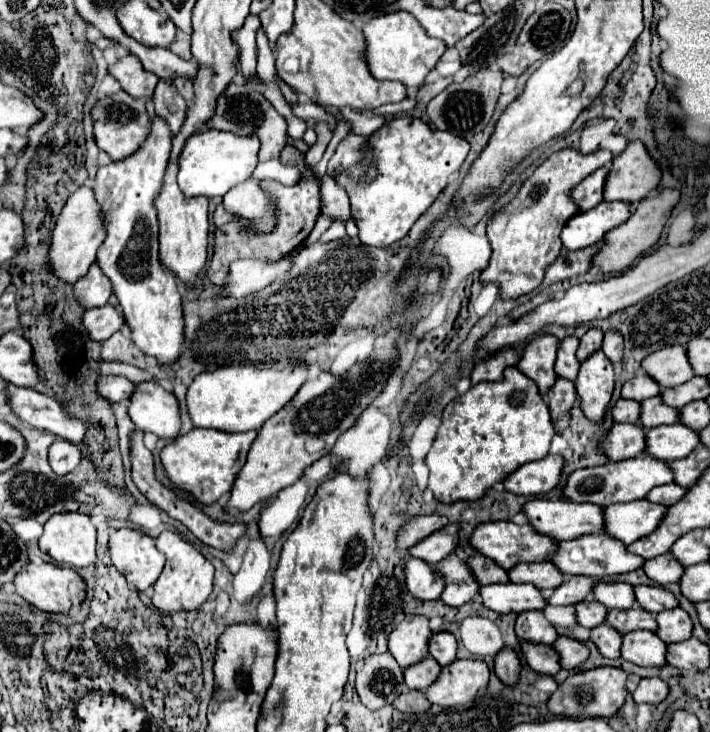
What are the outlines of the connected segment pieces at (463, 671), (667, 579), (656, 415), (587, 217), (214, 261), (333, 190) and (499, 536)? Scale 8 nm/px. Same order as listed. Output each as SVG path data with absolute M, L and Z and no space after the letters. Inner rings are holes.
M456 659L454 663L446 665L442 669L442 677L438 677L438 681L434 685L430 685L430 689L426 691L426 697L440 705L440 707L458 707L458 705L466 705L470 701L474 701L474 697L478 695L478 691L486 689L488 685L488 665L484 661L478 659Z
M664 553L664 555L644 561L642 569L658 585L678 583L678 577L682 577L682 565L678 565L678 561L674 561L672 553Z
M652 397L640 403L640 427L654 429L660 425L670 425L678 421L678 411L662 405L660 397Z
M602 201L590 211L576 213L562 229L560 239L566 249L584 249L604 241L604 235L622 225L632 215L630 203Z
M306 169L304 177L296 185L286 187L282 183L272 183L270 191L274 197L278 197L278 207L280 207L278 225L276 225L274 233L250 237L248 233L242 231L242 221L226 223L214 231L214 253L210 259L210 267L206 271L206 277L214 285L224 285L228 265L232 261L236 261L236 259L262 259L262 257L266 257L266 261L274 261L274 257L284 257L286 253L292 253L298 245L304 243L304 239L314 229L314 223L320 215L320 181L310 169Z
M328 173L322 177L322 213L342 221L348 221L350 217L350 201L346 201L346 191L338 187L334 177Z
M488 521L488 523L476 525L468 543L472 549L486 555L488 559L492 559L496 565L500 565L506 571L512 569L512 565L516 565L516 563L546 561L546 553L550 553L550 549L554 549L552 537L542 537L540 533L534 533L534 529L530 529L530 525L516 525L510 521Z

